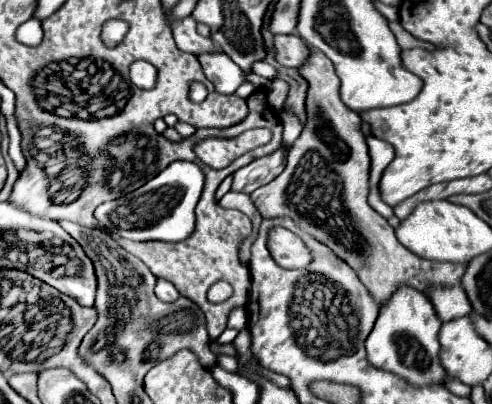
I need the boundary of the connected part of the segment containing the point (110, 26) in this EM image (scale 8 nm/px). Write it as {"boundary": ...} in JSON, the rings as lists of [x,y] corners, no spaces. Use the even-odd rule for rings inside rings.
{"boundary":[[[112,19],[106,21],[102,25],[102,43],[106,47],[116,47],[116,43],[120,43],[120,39],[128,33],[128,23],[120,21],[120,19]]]}

